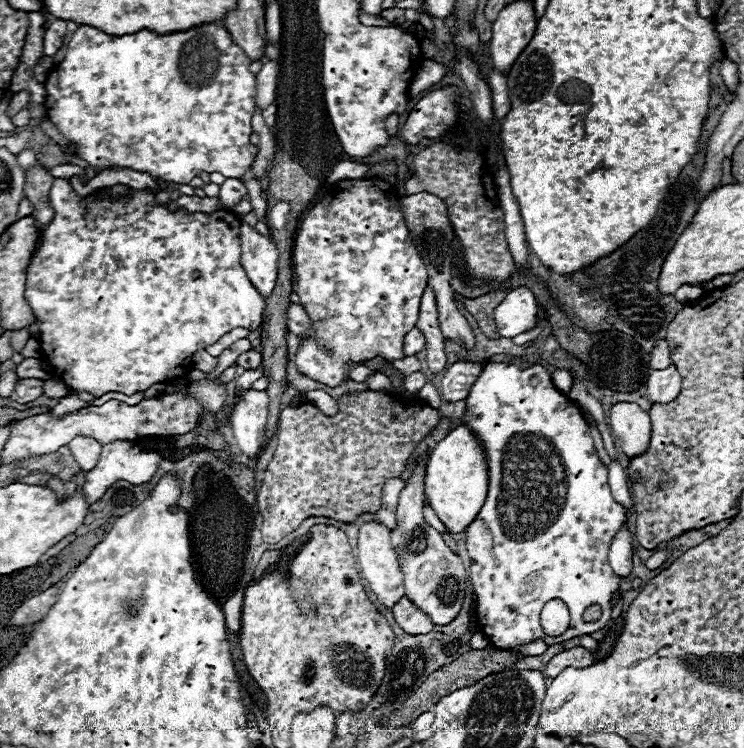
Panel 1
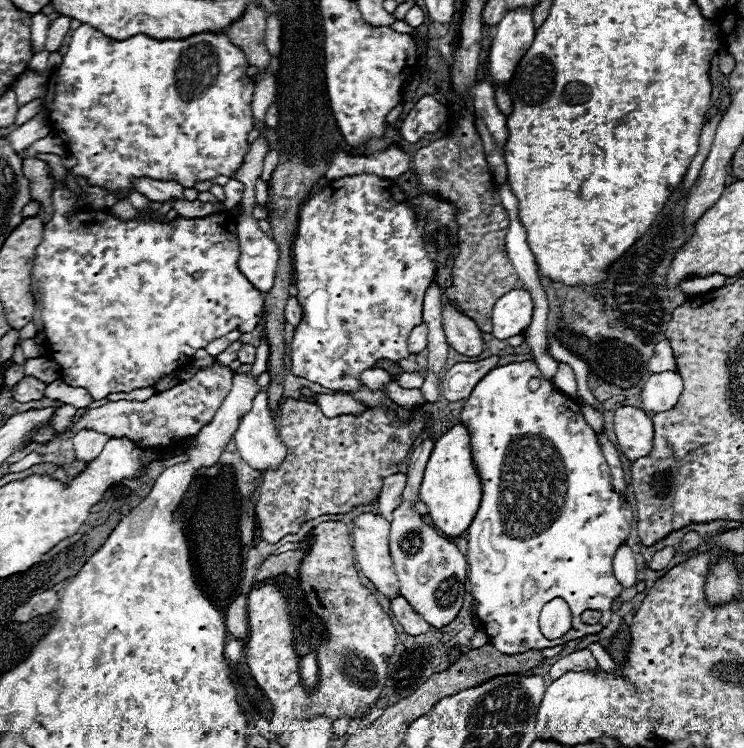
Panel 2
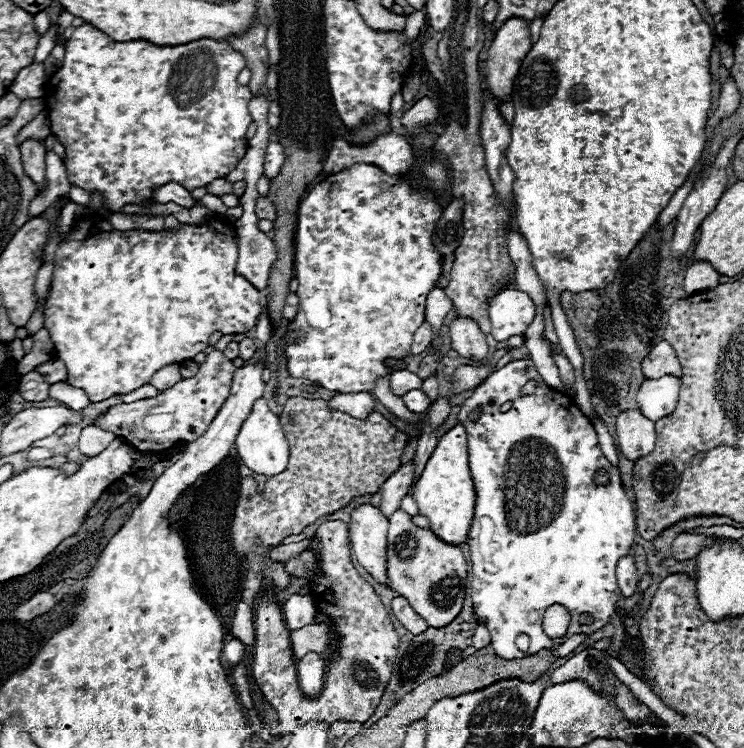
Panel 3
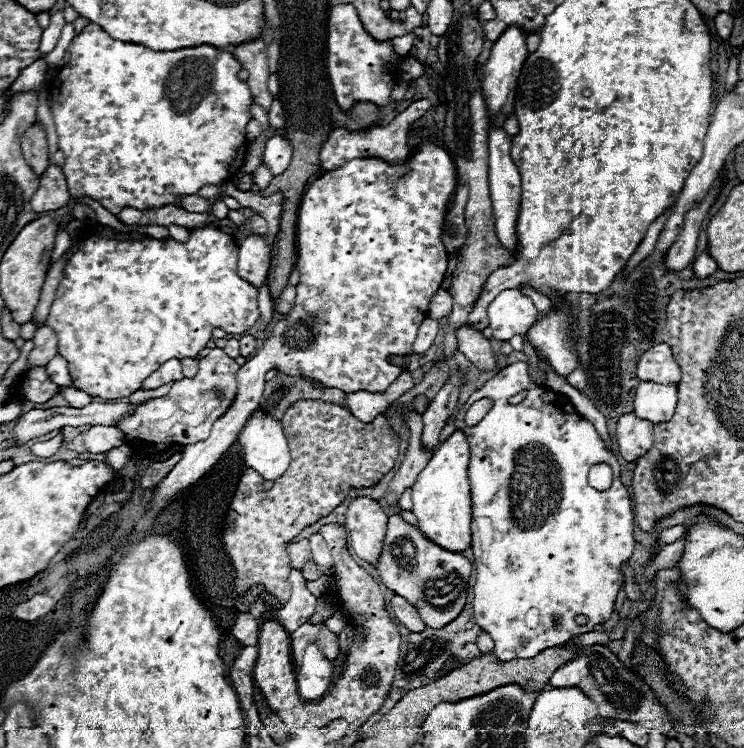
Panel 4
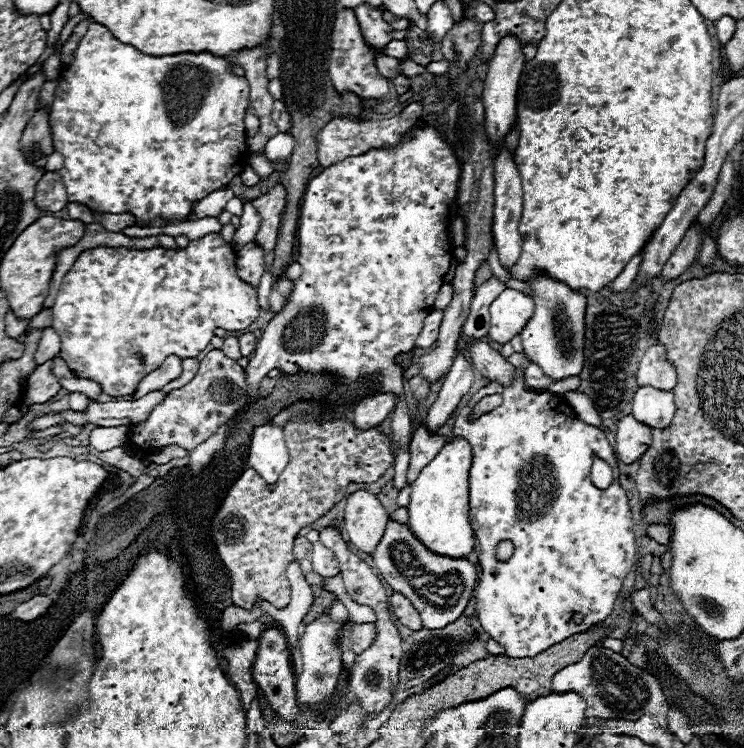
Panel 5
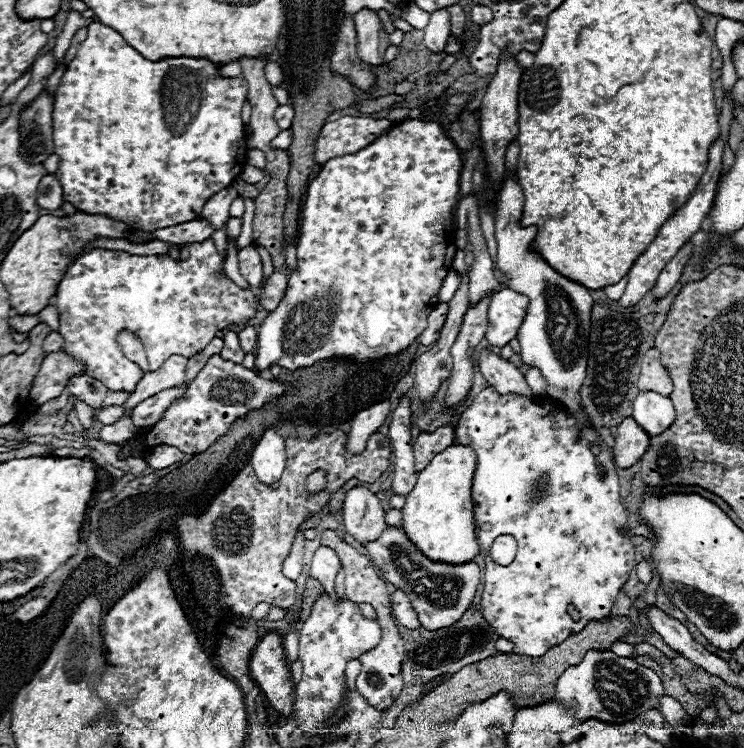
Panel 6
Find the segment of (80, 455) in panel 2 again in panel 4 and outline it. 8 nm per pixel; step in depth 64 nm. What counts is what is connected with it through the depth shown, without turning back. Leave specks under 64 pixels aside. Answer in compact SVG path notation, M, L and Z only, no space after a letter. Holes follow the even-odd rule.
M92 426L84 438L84 446L92 454L108 452L110 448L120 446L124 442L126 442L124 432L120 428L114 428L114 426Z

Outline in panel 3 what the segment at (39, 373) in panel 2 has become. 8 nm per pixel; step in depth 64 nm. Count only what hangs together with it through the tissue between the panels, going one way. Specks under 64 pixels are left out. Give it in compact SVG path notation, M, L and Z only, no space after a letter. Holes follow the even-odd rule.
M54 358L54 360L50 360L50 362L42 364L42 366L38 366L36 370L38 370L40 374L44 374L44 378L46 378L48 384L66 382L66 378L68 378L68 372L66 372L64 362L60 362L58 358Z

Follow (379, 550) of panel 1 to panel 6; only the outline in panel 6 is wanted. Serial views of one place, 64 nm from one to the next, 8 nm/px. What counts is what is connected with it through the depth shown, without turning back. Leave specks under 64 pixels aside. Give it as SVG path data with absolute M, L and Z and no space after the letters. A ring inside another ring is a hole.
M354 486L346 492L342 506L346 532L352 534L358 542L376 540L384 530L384 508L374 492L362 486Z

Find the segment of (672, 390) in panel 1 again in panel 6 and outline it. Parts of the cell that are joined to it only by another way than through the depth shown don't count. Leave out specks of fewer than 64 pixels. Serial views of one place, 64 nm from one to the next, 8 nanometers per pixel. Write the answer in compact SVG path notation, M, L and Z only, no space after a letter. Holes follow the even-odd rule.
M640 392L634 400L632 418L648 436L656 436L674 422L676 410L668 396L656 392Z

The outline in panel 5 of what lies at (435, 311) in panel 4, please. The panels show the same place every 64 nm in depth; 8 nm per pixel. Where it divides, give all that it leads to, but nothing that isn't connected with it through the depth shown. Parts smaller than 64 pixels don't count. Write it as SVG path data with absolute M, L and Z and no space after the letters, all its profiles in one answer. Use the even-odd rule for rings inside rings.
M444 282L444 284L442 284L442 288L438 290L438 296L436 296L434 308L438 308L438 310L446 310L446 306L448 306L448 304L450 304L450 300L452 300L452 294L454 294L452 284L450 284L450 282Z

